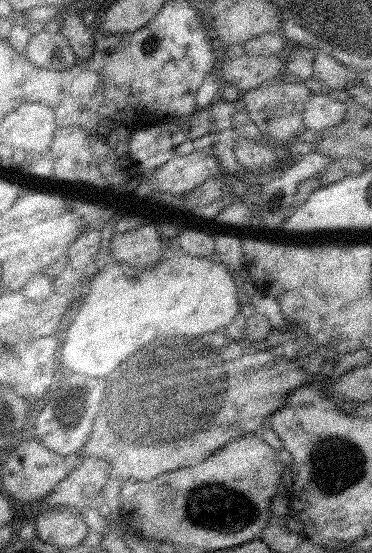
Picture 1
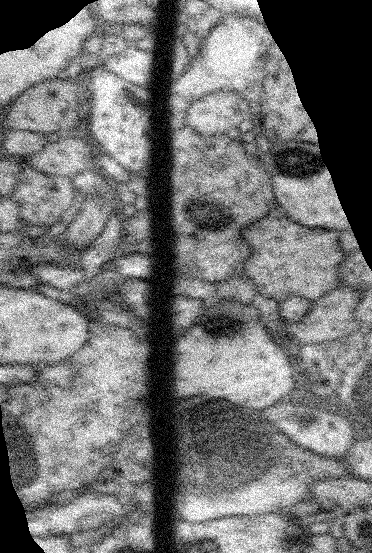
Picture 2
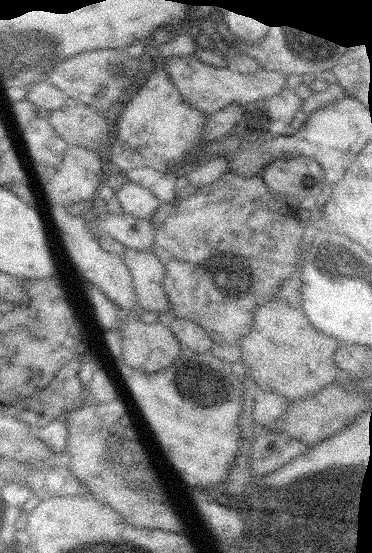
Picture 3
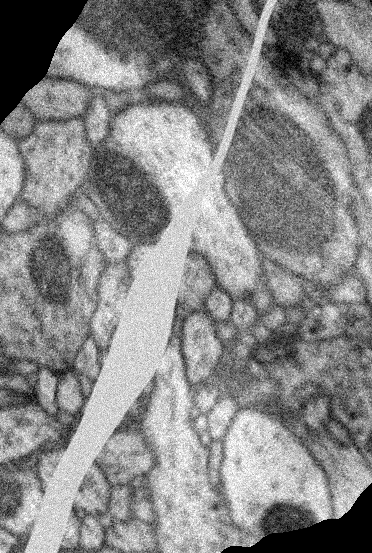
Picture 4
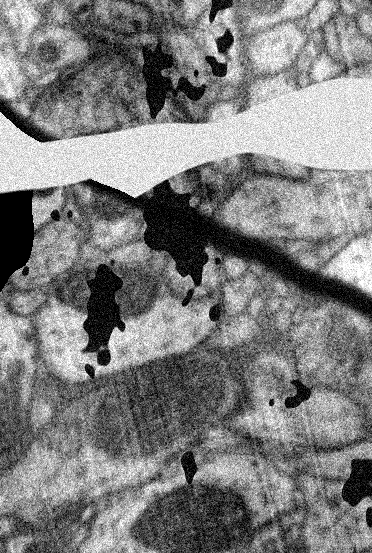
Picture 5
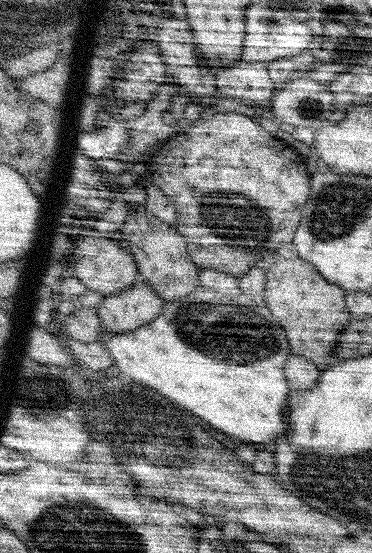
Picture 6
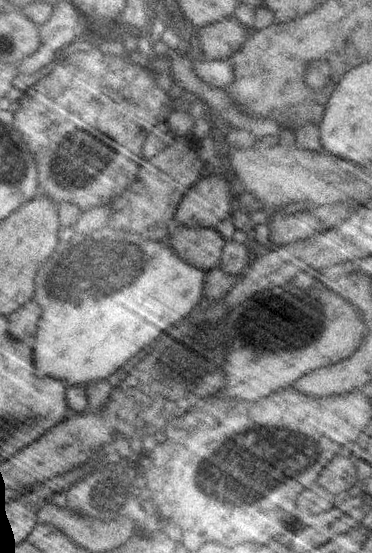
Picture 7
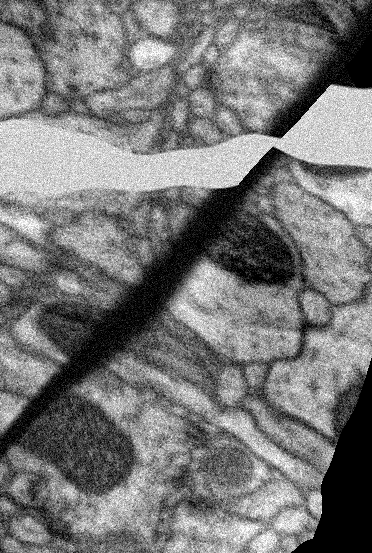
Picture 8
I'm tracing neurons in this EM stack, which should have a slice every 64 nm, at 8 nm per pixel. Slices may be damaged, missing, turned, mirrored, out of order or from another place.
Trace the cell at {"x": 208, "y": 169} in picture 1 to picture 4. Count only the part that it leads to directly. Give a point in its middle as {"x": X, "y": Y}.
{"x": 86, "y": 358}

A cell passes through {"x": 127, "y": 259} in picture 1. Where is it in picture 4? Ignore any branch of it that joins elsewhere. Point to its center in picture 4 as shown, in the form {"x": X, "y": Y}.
{"x": 190, "y": 279}

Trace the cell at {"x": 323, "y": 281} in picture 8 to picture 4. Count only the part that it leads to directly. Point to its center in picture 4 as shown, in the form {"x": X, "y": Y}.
{"x": 59, "y": 154}

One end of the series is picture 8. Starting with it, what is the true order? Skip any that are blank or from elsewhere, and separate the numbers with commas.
8, 7, 6, 5, 4, 3, 2, 1

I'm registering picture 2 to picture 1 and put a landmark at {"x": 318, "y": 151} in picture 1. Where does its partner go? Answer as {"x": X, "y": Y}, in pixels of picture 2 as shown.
{"x": 12, "y": 256}

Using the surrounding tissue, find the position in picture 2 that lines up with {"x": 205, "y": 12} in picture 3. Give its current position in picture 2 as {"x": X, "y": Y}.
{"x": 118, "y": 6}

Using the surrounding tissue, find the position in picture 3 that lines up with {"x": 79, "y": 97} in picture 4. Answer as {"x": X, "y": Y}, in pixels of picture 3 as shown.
{"x": 318, "y": 424}

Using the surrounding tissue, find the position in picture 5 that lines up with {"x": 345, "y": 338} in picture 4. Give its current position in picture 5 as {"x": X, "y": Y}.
{"x": 321, "y": 361}

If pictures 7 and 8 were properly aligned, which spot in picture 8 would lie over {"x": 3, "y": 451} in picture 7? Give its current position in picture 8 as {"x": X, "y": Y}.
{"x": 331, "y": 433}

